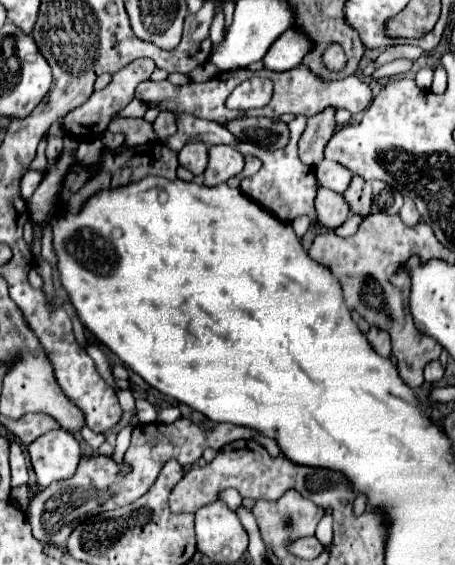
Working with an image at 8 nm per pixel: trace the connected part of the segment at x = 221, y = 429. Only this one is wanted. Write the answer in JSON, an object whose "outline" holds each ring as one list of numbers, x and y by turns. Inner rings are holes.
{"outline":[[180,417,170,425,160,423,160,421,148,423,148,425,136,425,132,431,130,447,124,455,124,463,130,467,130,471,126,475,120,475,120,467,110,457,98,455,98,457,82,459,80,467,68,481,56,481,30,499,26,513,32,525,32,535,44,545,46,543,62,545,66,543,74,527,82,523,84,519,88,519,88,513,98,515,100,511,124,507,136,501,138,497,142,497,152,487,152,483,156,481,160,469,164,467,168,459,176,459,180,465,186,467,186,465,196,463,202,457,206,447,218,451,220,447,232,441,248,439,254,435,256,431,248,427,238,427,238,425,228,425,228,423,218,423,216,427,200,427,186,417]]}

